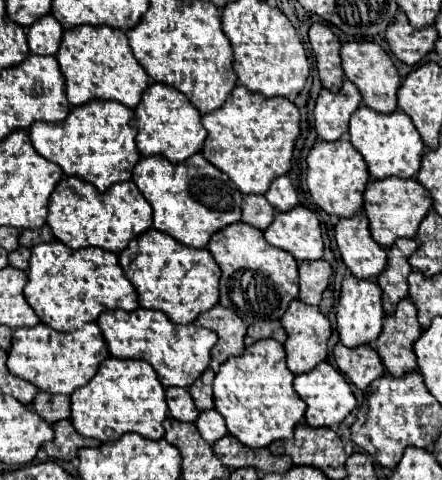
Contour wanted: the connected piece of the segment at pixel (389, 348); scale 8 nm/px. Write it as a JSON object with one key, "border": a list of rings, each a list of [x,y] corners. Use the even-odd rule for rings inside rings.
{"border":[[[408,298],[400,300],[398,310],[392,316],[386,316],[384,330],[372,344],[384,360],[388,374],[404,376],[416,370],[416,354],[412,346],[420,334],[422,328],[416,318],[416,306]]]}

